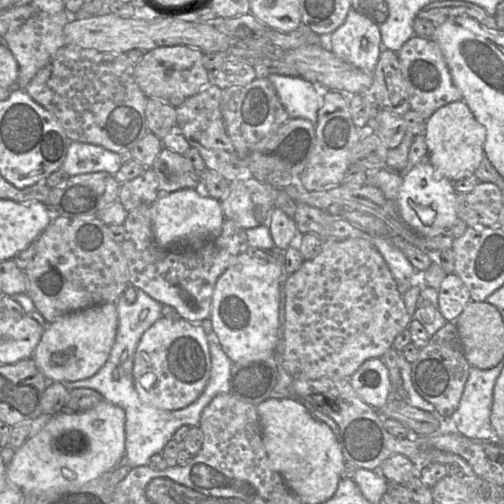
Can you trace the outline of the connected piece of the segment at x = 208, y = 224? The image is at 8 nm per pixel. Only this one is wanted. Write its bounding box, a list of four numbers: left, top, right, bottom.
[151,188,225,247]

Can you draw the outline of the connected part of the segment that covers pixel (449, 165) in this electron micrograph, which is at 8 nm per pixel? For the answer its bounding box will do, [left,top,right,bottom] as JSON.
[425,100,486,181]

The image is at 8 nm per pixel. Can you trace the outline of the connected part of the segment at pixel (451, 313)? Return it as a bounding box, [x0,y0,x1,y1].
[438,272,471,322]

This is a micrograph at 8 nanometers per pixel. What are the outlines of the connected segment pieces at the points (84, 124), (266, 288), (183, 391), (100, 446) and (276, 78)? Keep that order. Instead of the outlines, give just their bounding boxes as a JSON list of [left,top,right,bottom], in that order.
[[25,44,149,153],[209,252,282,363],[134,316,210,410],[7,399,125,492],[267,74,323,125]]

